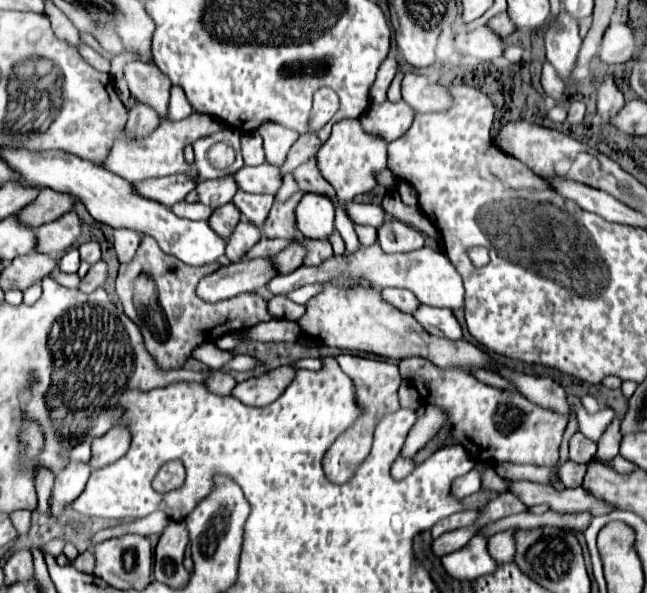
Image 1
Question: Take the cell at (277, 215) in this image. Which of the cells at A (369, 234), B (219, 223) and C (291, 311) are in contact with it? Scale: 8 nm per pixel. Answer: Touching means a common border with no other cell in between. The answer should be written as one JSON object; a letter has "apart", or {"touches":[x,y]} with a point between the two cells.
{"A":"apart","B":"apart","C":"apart"}

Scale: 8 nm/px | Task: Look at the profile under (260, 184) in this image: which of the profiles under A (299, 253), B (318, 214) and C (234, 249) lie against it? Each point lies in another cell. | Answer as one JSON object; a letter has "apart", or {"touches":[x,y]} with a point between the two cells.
{"A":"apart","B":"apart","C":"apart"}

